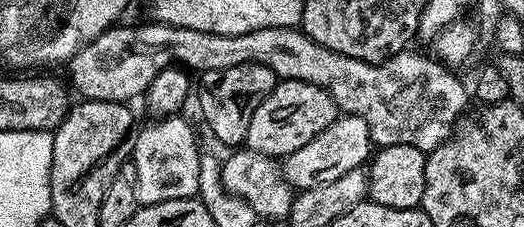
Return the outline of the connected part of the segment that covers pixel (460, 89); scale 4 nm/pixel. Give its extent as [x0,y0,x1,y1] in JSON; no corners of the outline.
[69,23,470,152]

